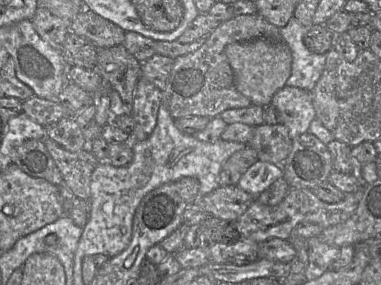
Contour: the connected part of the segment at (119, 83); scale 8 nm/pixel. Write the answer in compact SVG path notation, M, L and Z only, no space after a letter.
M124 45L98 49L95 70L116 90L121 99L132 104L140 73L138 61Z

